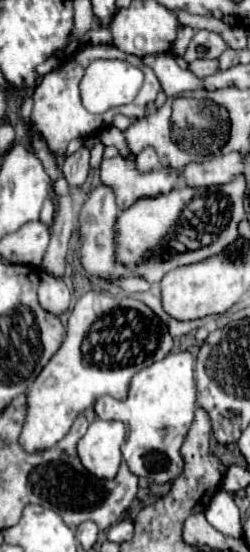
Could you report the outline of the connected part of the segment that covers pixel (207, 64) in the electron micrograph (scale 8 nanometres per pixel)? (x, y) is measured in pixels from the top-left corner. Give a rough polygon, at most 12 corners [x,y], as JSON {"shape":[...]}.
{"shape":[[197,60],[189,70],[203,78],[217,72],[217,60]]}

